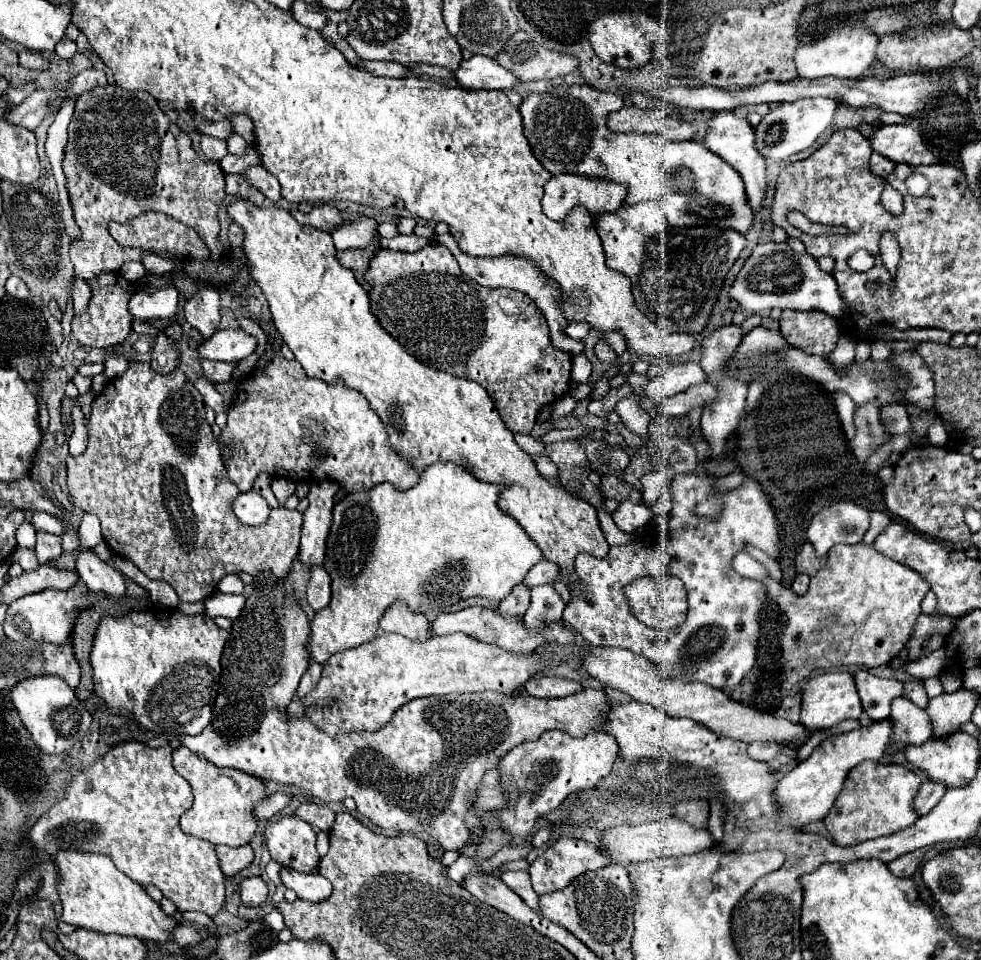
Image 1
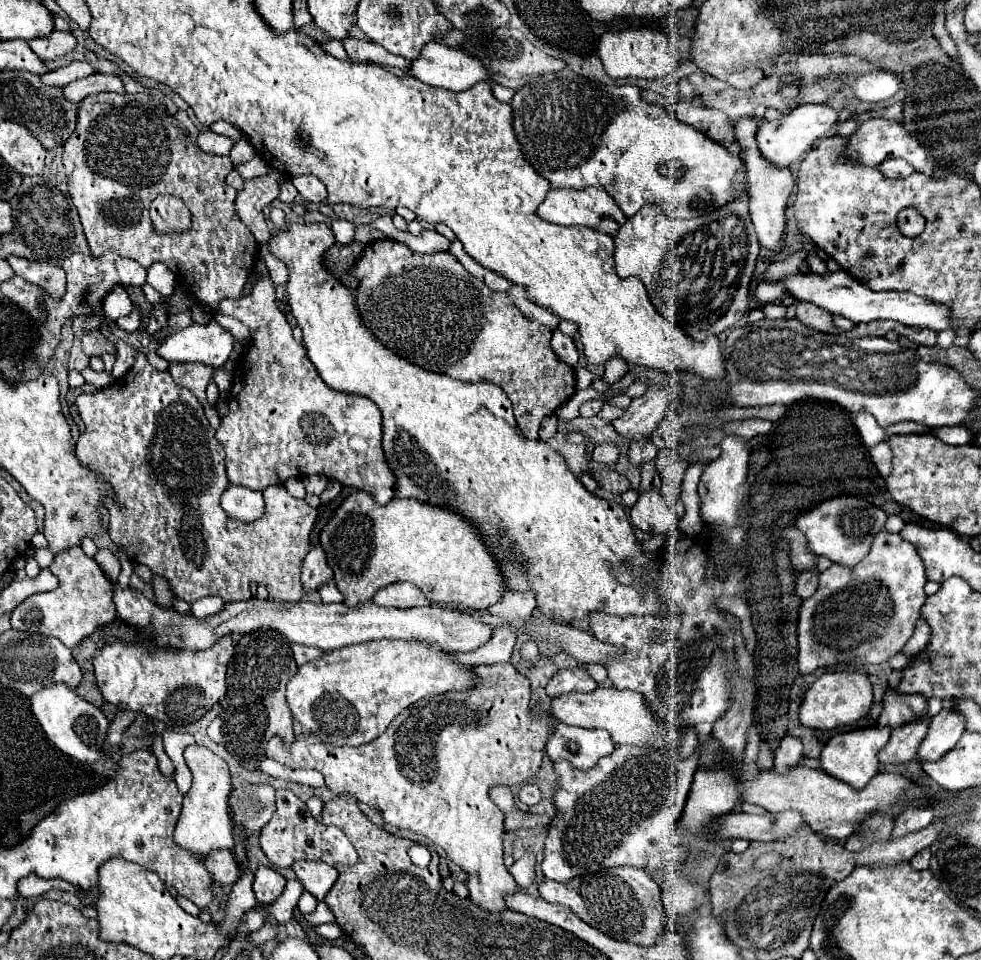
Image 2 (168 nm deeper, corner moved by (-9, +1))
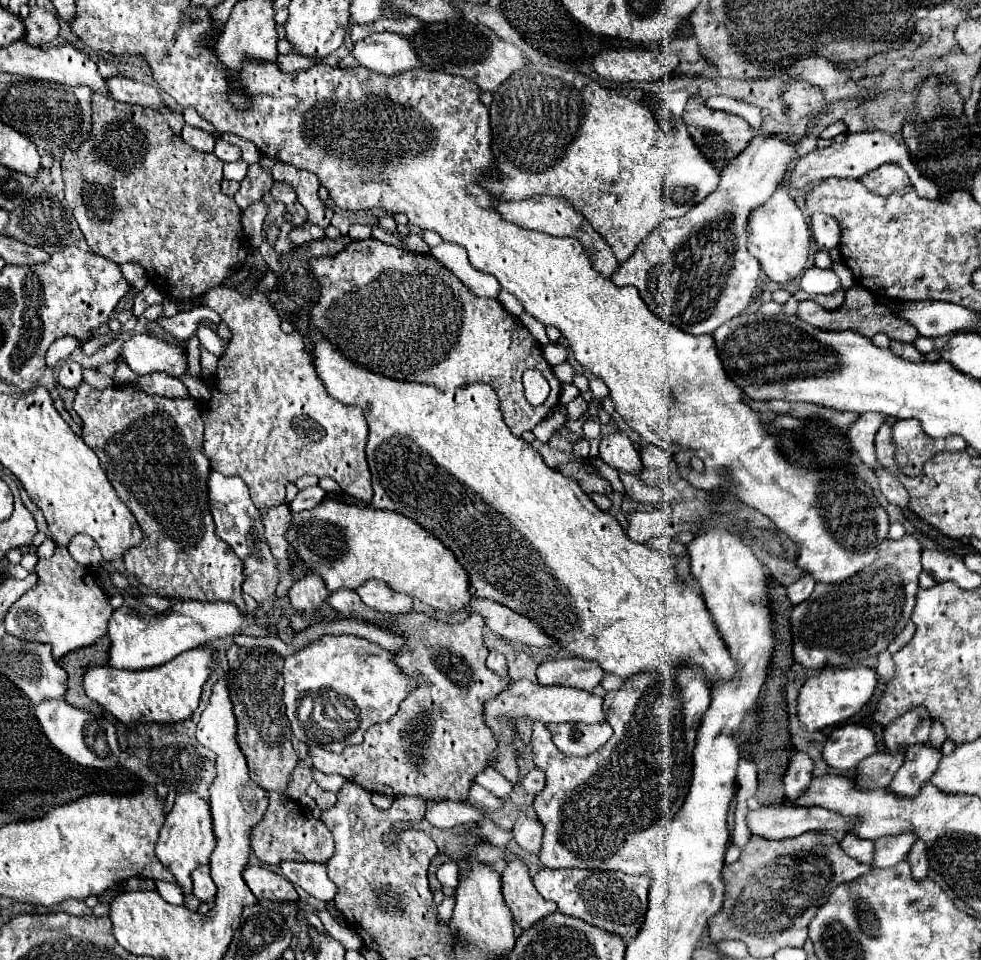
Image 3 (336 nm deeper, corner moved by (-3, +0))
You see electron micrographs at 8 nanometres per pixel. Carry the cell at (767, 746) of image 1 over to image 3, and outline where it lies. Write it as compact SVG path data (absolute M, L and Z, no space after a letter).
M794 752L790 756L790 762L788 762L788 768L782 776L782 784L784 784L784 790L786 790L786 798L788 800L794 800L798 798L810 784L812 780L812 760L806 752Z

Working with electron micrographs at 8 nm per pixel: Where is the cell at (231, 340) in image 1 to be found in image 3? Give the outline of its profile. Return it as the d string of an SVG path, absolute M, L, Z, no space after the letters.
M134 334L124 344L122 358L130 370L140 376L152 372L182 376L188 372L186 348L164 338L154 338L152 334Z

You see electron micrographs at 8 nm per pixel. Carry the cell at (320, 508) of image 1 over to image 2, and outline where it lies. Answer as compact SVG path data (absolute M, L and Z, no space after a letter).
M314 545L304 559L302 587L304 591L318 591L328 581L332 581L332 569L324 561L324 551L320 549L320 545Z

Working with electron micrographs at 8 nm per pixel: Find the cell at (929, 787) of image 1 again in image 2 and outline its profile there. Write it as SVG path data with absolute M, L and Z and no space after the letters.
M918 805L918 807L912 807L912 809L906 809L900 817L896 817L896 823L894 823L894 831L892 831L892 839L898 839L898 837L904 837L912 831L920 831L924 827L928 827L932 823L932 807L926 805Z

